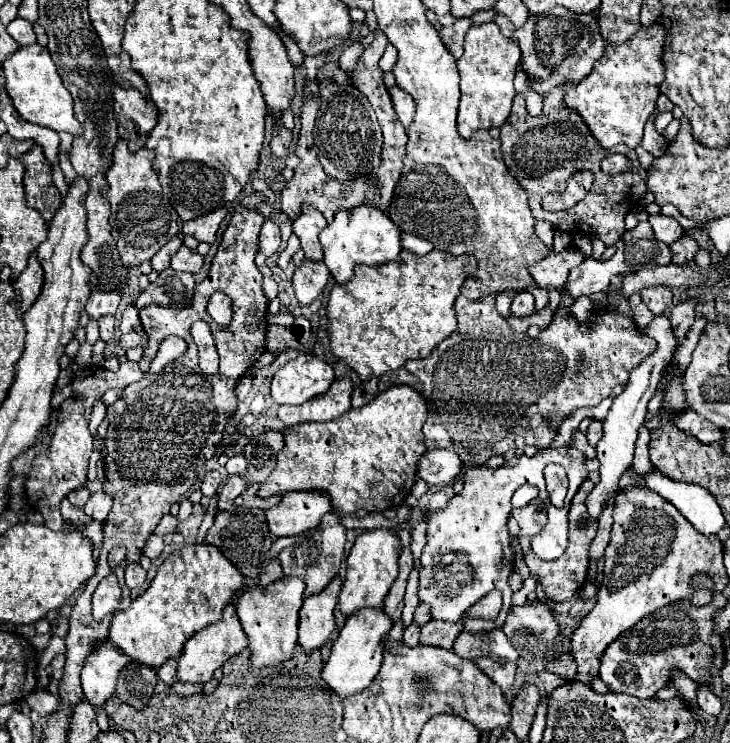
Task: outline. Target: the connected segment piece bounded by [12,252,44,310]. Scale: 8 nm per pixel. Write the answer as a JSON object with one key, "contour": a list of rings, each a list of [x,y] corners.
{"contour":[[[32,252],[32,256],[28,258],[28,268],[14,280],[12,286],[20,294],[20,304],[24,306],[24,310],[28,310],[36,302],[44,286],[44,270],[36,260],[36,252]]]}

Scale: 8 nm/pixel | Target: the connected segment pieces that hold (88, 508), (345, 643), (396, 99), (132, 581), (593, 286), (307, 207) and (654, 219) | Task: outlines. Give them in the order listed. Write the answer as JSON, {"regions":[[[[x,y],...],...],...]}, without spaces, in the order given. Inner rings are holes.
{"regions":[[[[102,490],[100,492],[94,492],[90,496],[90,500],[84,504],[86,516],[90,516],[90,518],[94,518],[98,522],[104,522],[106,520],[110,508],[112,508],[112,498],[108,494],[104,494]]],[[[364,608],[364,612],[354,612],[352,616],[348,616],[344,628],[340,630],[340,636],[332,646],[330,660],[322,668],[322,678],[340,698],[348,698],[356,692],[362,692],[374,680],[382,664],[382,644],[392,624],[392,618],[382,608]]],[[[390,84],[388,92],[392,94],[392,106],[398,114],[398,120],[404,124],[404,128],[408,128],[412,124],[412,116],[416,112],[416,104],[414,104],[412,96],[408,96],[408,92],[404,92],[396,84]]],[[[128,564],[124,578],[126,578],[126,586],[128,588],[138,588],[146,580],[146,570],[140,564]]],[[[618,242],[616,254],[610,260],[586,258],[584,264],[572,268],[568,282],[566,282],[566,292],[572,298],[590,296],[590,294],[606,290],[612,276],[626,278],[626,276],[632,276],[632,272],[636,272],[636,268],[624,262],[624,244]]],[[[302,204],[300,216],[292,222],[292,234],[298,236],[306,256],[316,262],[322,260],[322,244],[318,240],[318,234],[324,226],[326,218],[316,208],[312,208],[312,204]]],[[[656,214],[656,216],[650,216],[648,222],[652,224],[656,240],[660,240],[664,244],[672,244],[672,242],[676,242],[682,236],[682,226],[670,216]]]]}

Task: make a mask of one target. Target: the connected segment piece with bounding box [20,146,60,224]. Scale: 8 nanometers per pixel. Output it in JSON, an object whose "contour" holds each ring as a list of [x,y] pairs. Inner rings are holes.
{"contour":[[[34,146],[26,152],[20,162],[24,164],[24,190],[26,190],[26,204],[40,212],[46,224],[60,208],[60,192],[52,184],[52,170],[40,146]]]}

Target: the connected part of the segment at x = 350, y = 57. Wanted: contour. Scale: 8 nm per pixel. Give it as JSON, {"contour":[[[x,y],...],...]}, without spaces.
{"contour":[[[352,42],[352,44],[348,44],[344,50],[342,50],[342,54],[340,54],[340,60],[338,60],[338,66],[342,68],[342,70],[352,70],[352,66],[356,64],[356,60],[360,58],[360,54],[362,54],[362,46],[360,46],[360,42]]]}

